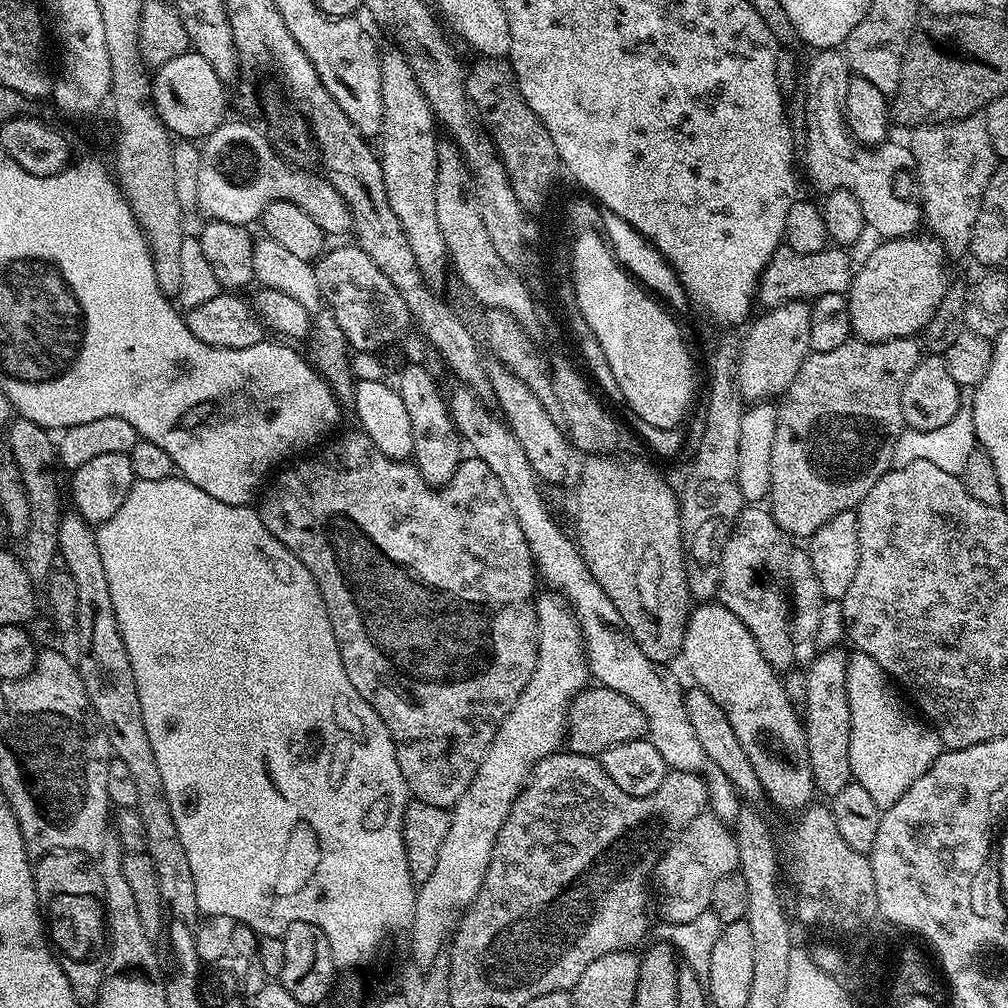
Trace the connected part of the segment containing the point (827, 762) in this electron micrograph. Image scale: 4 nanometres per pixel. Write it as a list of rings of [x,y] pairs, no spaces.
[[[828,648],[806,668],[806,706],[802,710],[802,723],[815,791],[825,792],[828,798],[838,794],[842,786],[853,783],[850,770],[850,702],[846,698],[848,657],[847,651]]]

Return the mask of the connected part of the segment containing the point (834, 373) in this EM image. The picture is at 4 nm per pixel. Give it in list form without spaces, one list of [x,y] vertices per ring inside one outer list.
[[[853,338],[842,342],[842,346],[838,346],[835,350],[812,352],[804,359],[798,374],[794,378],[794,382],[788,387],[788,391],[783,393],[782,399],[779,401],[776,410],[774,442],[772,443],[772,453],[770,454],[770,478],[772,479],[770,511],[774,522],[778,522],[778,526],[789,537],[804,536],[803,538],[810,538],[819,528],[826,526],[826,522],[830,522],[830,518],[834,518],[834,514],[853,511],[864,501],[866,494],[870,494],[870,486],[874,486],[874,482],[878,482],[878,478],[892,467],[894,444],[906,427],[904,415],[902,414],[902,386],[906,386],[906,378],[910,378],[914,366],[920,359],[922,359],[922,344],[916,338],[883,340],[873,344],[868,340]]]

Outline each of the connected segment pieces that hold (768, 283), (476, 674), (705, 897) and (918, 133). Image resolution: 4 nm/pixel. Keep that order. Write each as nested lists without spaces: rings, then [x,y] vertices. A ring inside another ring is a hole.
[[[782,246],[770,258],[766,270],[760,275],[758,289],[759,303],[764,303],[765,309],[777,308],[792,300],[811,302],[822,294],[847,293],[852,284],[854,260],[847,256],[840,246],[823,248],[818,254],[798,254],[792,248]]]
[[[355,431],[348,432],[337,440],[329,439],[311,454],[301,455],[287,466],[281,467],[271,477],[267,487],[259,493],[258,511],[266,530],[270,530],[270,534],[274,534],[278,542],[282,542],[282,546],[290,549],[298,562],[302,562],[302,566],[310,570],[322,594],[322,602],[326,602],[342,666],[346,666],[346,678],[350,678],[354,690],[358,690],[358,694],[366,698],[378,718],[382,718],[386,730],[390,730],[398,766],[402,770],[402,778],[406,778],[409,793],[415,799],[430,802],[430,806],[451,809],[458,798],[466,794],[466,786],[470,786],[482,758],[486,758],[486,750],[498,726],[514,706],[514,702],[518,702],[518,694],[526,690],[530,674],[534,674],[534,666],[538,662],[538,573],[532,562],[532,551],[526,542],[526,534],[522,534],[522,526],[518,526],[518,518],[514,518],[514,506],[510,506],[510,498],[506,498],[506,490],[502,490],[502,482],[498,482],[494,470],[490,470],[486,462],[482,462],[474,454],[469,455],[461,460],[454,478],[450,478],[450,482],[443,488],[434,490],[428,485],[426,478],[422,478],[415,463],[395,460],[382,454],[382,450],[378,450],[378,446],[374,446],[374,442],[370,442],[363,431]]]
[[[710,810],[702,811],[686,830],[682,830],[680,837],[664,852],[663,858],[656,863],[654,884],[660,887],[660,912],[672,924],[679,926],[691,925],[698,914],[709,911],[712,906],[714,885],[727,875],[735,873],[739,869],[738,842],[736,833],[725,821],[719,820]]]
[[[983,115],[968,116],[946,124],[930,124],[916,126],[911,129],[912,163],[916,172],[916,184],[920,187],[918,203],[922,209],[922,220],[927,231],[935,236],[949,253],[968,252],[968,243],[974,230],[974,218],[978,218],[978,206],[982,202],[982,194],[986,190],[986,182],[994,174],[998,163],[994,154],[994,146],[990,146],[990,133],[986,130]]]

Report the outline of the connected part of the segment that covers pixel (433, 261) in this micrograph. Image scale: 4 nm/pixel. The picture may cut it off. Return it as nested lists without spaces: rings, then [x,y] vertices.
[[[389,46],[381,51],[380,81],[384,127],[378,137],[378,155],[386,182],[386,198],[390,198],[390,206],[398,214],[398,222],[402,222],[402,230],[406,230],[410,250],[414,250],[425,280],[437,282],[443,278],[444,267],[447,269],[450,261],[442,230],[438,230],[438,213],[434,211],[434,186],[438,182],[436,117],[399,48]]]

